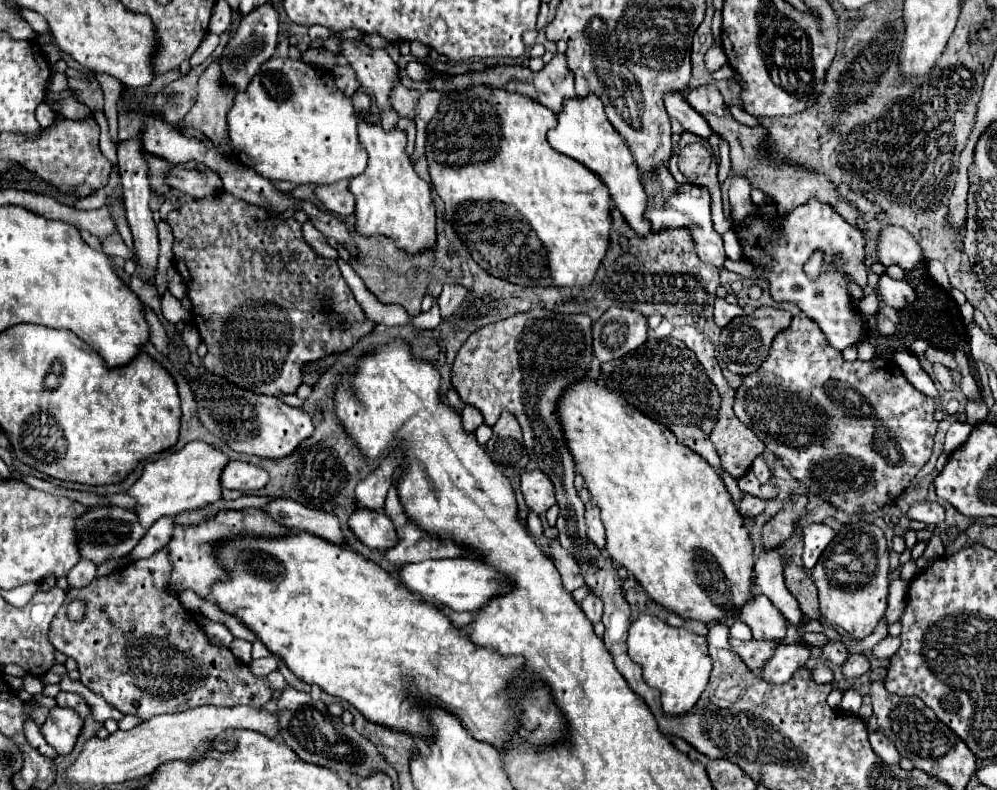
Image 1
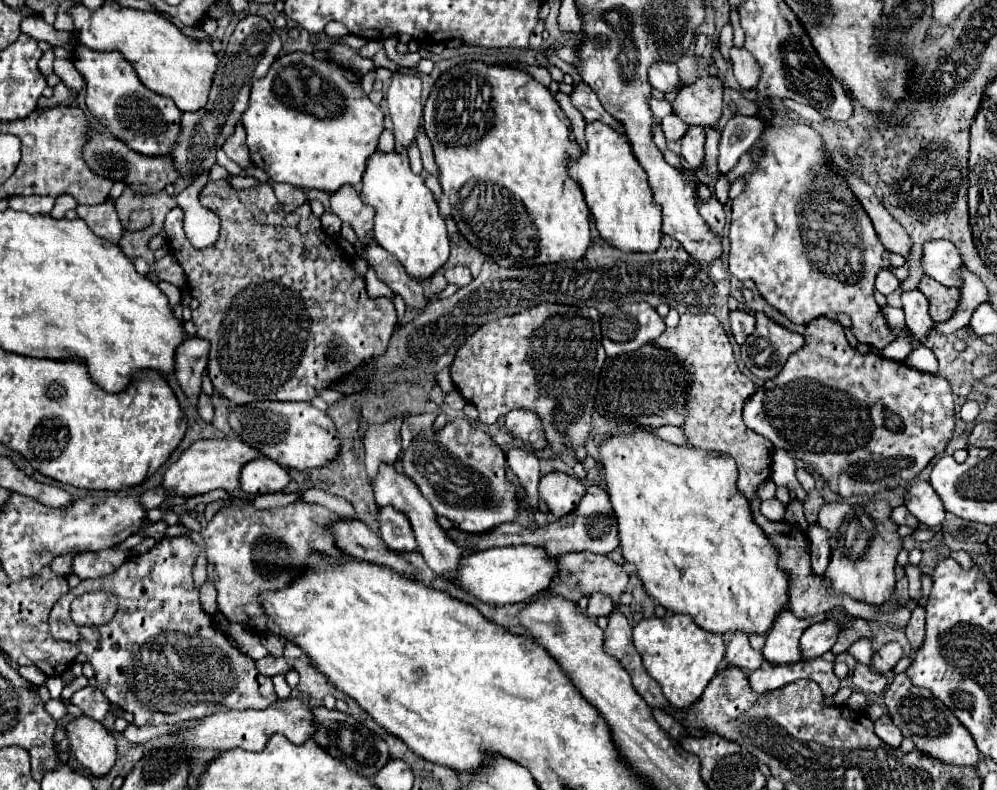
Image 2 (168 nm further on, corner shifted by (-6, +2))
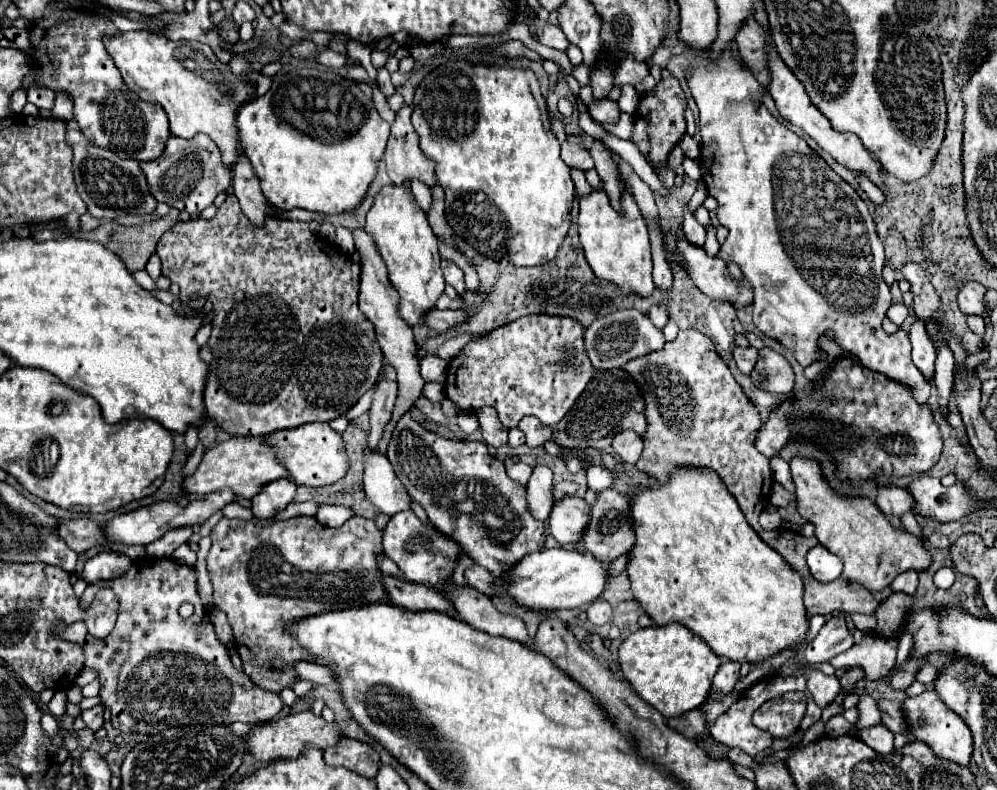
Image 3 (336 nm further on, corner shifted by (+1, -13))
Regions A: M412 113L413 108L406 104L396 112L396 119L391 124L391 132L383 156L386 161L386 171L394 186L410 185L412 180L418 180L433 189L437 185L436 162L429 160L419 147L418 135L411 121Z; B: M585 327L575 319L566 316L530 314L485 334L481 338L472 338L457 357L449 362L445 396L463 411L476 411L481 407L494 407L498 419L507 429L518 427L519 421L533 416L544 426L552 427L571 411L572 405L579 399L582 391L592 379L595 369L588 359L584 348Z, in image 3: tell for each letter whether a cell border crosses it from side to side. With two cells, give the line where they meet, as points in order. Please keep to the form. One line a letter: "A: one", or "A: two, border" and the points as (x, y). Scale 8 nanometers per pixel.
A: one
B: one

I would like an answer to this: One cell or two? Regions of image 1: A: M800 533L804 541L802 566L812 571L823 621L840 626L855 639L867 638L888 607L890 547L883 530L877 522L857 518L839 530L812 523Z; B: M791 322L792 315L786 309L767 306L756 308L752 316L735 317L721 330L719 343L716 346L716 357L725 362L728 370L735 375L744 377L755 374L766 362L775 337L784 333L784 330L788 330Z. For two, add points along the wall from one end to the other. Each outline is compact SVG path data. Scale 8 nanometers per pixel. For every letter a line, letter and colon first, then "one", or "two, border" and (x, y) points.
A: two, border (834, 530), (834, 536), (822, 550), (813, 566), (813, 570)
B: one

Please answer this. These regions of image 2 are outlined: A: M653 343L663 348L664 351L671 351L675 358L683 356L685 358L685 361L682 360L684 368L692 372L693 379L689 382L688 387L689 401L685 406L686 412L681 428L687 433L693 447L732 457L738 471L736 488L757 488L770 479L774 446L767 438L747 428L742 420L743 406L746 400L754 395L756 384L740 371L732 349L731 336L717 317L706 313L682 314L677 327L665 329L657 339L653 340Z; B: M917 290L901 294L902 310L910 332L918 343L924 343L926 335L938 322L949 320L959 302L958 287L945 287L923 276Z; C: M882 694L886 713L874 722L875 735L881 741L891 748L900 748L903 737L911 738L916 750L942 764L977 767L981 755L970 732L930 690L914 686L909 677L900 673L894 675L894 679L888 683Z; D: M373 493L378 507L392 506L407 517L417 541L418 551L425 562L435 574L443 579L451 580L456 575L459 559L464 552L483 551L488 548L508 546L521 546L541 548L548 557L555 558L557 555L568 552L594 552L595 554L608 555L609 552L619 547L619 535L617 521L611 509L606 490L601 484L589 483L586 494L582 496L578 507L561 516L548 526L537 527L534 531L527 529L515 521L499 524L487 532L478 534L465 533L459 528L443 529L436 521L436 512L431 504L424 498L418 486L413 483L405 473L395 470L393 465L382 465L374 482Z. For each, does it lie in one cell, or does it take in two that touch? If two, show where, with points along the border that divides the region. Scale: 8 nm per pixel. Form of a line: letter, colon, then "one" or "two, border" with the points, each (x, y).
A: one
B: two, border (917, 289), (928, 301), (930, 317), (934, 324)
C: two, border (887, 712), (887, 715), (903, 736)
D: two, border (446, 530), (445, 533), (464, 551)

